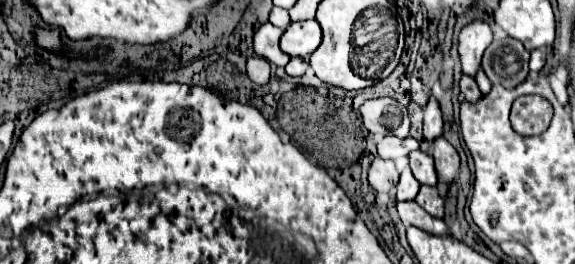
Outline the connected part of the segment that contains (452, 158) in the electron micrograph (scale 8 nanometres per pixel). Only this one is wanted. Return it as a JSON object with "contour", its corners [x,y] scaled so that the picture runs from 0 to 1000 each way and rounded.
{"contour":[[[762,515],[758,530],[751,530],[751,598],[758,614],[758,652],[765,667],[765,697],[779,705],[793,674],[797,636],[800,636],[797,576],[772,515]]]}

